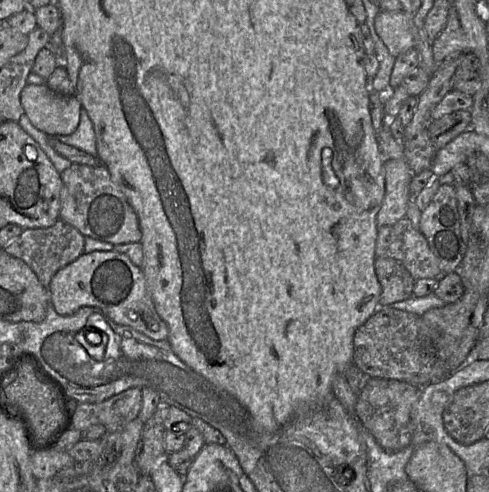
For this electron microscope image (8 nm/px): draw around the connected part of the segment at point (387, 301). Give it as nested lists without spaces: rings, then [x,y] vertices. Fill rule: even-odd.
[[[377,257],[375,271],[382,287],[379,307],[387,307],[413,295],[416,280],[399,261],[389,257]]]

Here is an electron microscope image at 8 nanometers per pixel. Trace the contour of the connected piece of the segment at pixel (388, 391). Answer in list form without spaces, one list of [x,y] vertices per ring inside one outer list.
[[[365,377],[354,413],[384,449],[395,452],[409,446],[413,436],[411,412],[421,395],[421,388],[406,381]]]

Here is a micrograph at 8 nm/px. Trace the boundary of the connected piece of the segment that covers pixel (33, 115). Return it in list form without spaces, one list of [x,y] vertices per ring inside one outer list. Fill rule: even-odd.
[[[26,84],[20,95],[25,115],[48,136],[69,135],[78,127],[82,105],[78,98],[51,90],[47,84]]]

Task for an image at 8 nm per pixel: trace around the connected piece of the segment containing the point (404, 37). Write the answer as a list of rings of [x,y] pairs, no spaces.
[[[380,11],[374,24],[378,36],[395,58],[415,48],[415,25],[403,11]]]

